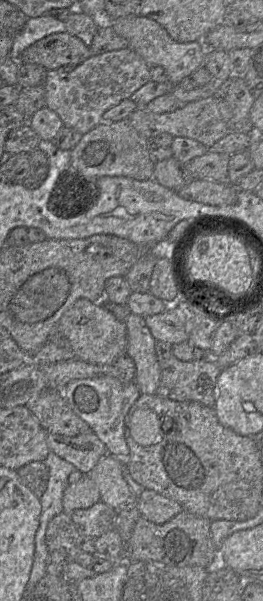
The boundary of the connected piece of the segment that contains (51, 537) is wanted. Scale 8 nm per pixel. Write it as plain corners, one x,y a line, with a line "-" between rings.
61,512
48,523
46,530
46,545
49,552
64,549
68,555
67,563
75,560
82,552
83,536
79,534
71,520
70,514

